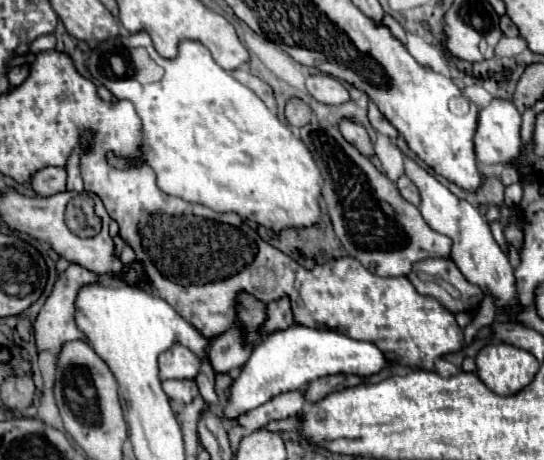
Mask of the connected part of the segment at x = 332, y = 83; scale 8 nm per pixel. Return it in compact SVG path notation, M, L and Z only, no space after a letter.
M322 73L310 75L306 79L306 89L316 101L326 105L340 105L350 99L344 85L332 75L322 75Z

